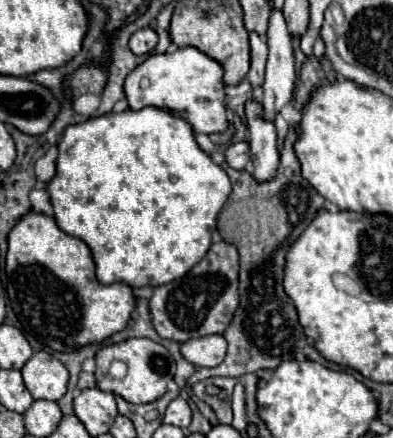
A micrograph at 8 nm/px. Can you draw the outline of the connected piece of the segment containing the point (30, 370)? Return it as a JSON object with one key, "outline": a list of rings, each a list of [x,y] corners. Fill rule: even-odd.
{"outline":[[[35,352],[21,368],[27,390],[33,398],[57,402],[67,392],[67,368],[47,352]]]}

